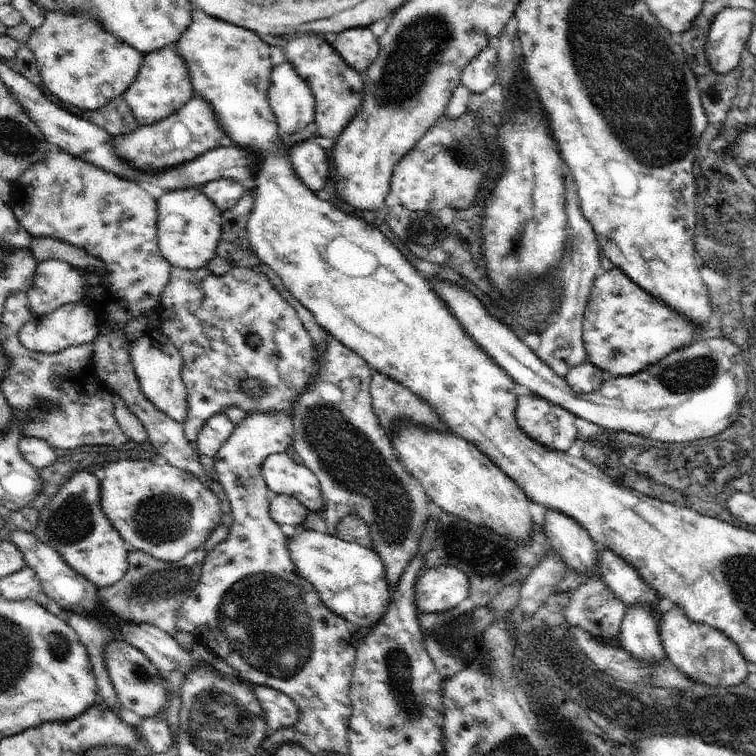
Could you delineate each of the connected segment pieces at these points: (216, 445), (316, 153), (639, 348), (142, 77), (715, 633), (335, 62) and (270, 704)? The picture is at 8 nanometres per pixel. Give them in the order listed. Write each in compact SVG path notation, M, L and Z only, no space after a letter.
M225 413L215 414L208 419L208 422L204 424L204 428L200 430L194 447L198 454L214 458L218 450L224 446L226 440L232 436L234 429L234 424Z
M315 138L298 142L290 150L289 157L294 172L310 190L318 192L326 186L330 174L330 160L328 152L316 143Z
M613 267L608 271L600 271L600 275L595 278L590 296L588 298L588 302L583 314L582 319L582 338L584 342L584 348L586 350L587 358L586 361L596 365L601 371L604 372L605 375L609 377L619 377L619 376L632 376L633 374L638 374L643 370L646 370L648 366L654 366L654 364L658 364L660 360L666 358L669 354L672 354L674 350L682 350L682 348L686 348L686 346L690 346L690 344L694 344L694 335L696 334L697 329L703 329L702 326L698 326L698 324L692 324L690 322L690 318L686 318L686 316L682 316L682 314L678 314L676 310L672 310L670 306L666 306L662 300L658 300L658 298L654 298L652 294L648 294L646 290L642 290L635 282L632 282L626 273L618 267Z
M171 45L144 55L143 64L136 80L126 90L126 99L138 126L146 126L164 120L186 104L196 93L190 82L188 66L184 58L176 54L176 46Z
M678 606L661 616L660 636L667 660L694 682L730 687L745 681L750 674L748 661L742 656L738 644L732 638L708 624L692 622L686 616L686 612Z
M300 32L300 34L286 36L282 52L286 60L294 64L296 72L308 82L314 94L316 114L313 127L318 132L318 136L338 138L362 106L364 100L363 74L348 66L331 43L324 40L321 35Z
M254 685L254 692L264 710L268 722L268 733L272 734L283 728L292 728L300 720L300 710L294 700L284 692L264 685Z

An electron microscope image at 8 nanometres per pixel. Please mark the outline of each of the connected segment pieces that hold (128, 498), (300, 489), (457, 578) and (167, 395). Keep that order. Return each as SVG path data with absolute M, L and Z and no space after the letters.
M119 460L106 464L104 474L104 479L100 481L102 512L118 530L129 550L146 552L162 562L178 562L188 552L201 548L212 531L221 524L222 512L217 488L209 487L198 476L167 462L160 464L159 460Z
M276 453L264 460L262 478L275 495L298 499L309 512L322 512L325 500L318 477L307 466L296 463L287 453Z
M441 566L420 575L414 584L414 600L420 612L448 612L469 600L469 577L458 568Z
M148 329L135 341L130 341L129 352L142 394L166 416L180 424L186 422L188 395L181 375L183 358L178 348L158 329Z

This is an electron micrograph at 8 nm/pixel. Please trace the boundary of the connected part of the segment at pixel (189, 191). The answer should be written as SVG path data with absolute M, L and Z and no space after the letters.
M200 187L168 190L157 200L157 215L158 248L173 267L198 270L216 257L223 227L222 212Z

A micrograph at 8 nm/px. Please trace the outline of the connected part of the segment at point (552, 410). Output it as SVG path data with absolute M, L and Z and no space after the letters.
M520 396L516 418L522 430L538 444L550 450L565 452L576 442L575 414L539 396Z

